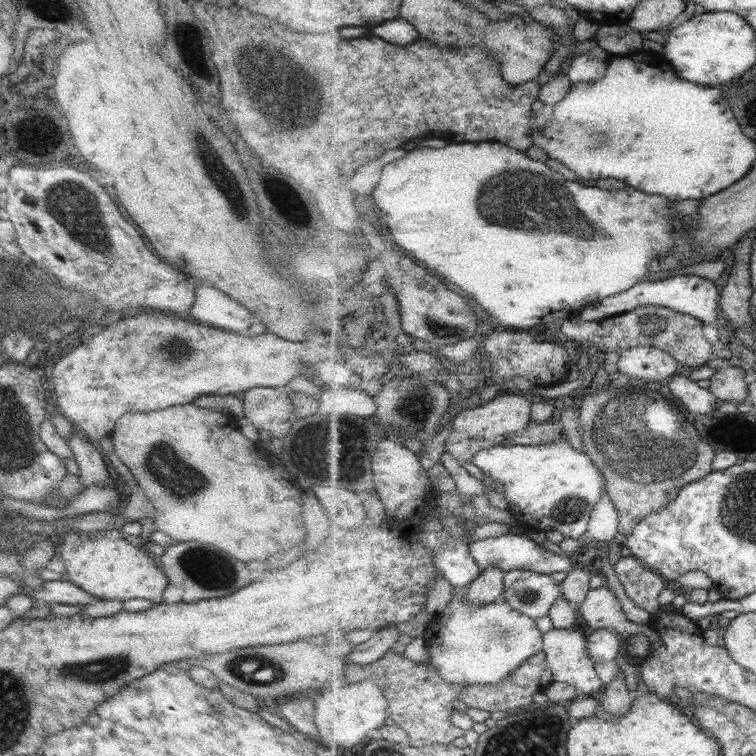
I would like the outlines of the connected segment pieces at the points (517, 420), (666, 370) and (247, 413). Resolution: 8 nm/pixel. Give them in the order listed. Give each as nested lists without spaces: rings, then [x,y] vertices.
[[[521,392],[500,394],[493,400],[474,409],[459,410],[454,418],[452,432],[446,440],[447,451],[459,464],[473,463],[473,458],[482,449],[503,445],[502,438],[528,428],[532,423],[534,397]]]
[[[633,347],[619,354],[617,365],[619,372],[629,376],[632,382],[653,382],[663,380],[663,378],[670,380],[675,376],[675,372],[679,370],[680,362],[670,352],[665,352],[663,349],[657,347]]]
[[[253,387],[244,391],[243,417],[257,430],[267,430],[282,439],[296,422],[288,391],[290,387]]]

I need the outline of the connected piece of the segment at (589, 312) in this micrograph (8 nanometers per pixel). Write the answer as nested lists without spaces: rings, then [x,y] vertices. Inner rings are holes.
[[[674,275],[662,281],[645,280],[636,284],[628,291],[620,292],[615,296],[610,296],[608,299],[600,300],[588,306],[580,313],[578,318],[583,319],[585,322],[599,321],[637,310],[637,308],[644,304],[651,304],[653,306],[665,306],[675,309],[677,312],[695,316],[704,323],[713,326],[719,318],[717,309],[720,308],[721,293],[722,292],[719,292],[719,288],[715,286],[713,281],[697,275]]]

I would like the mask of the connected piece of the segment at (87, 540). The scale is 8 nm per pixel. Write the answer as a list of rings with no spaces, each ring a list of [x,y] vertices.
[[[117,529],[89,532],[66,531],[62,535],[59,558],[65,566],[67,580],[95,598],[129,600],[144,598],[153,604],[161,601],[161,592],[168,584],[167,577],[153,562],[144,547],[133,546]]]

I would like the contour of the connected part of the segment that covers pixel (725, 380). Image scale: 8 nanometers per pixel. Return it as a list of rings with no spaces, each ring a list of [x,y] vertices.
[[[723,365],[712,375],[709,390],[720,402],[745,402],[750,396],[749,375],[737,366]]]

